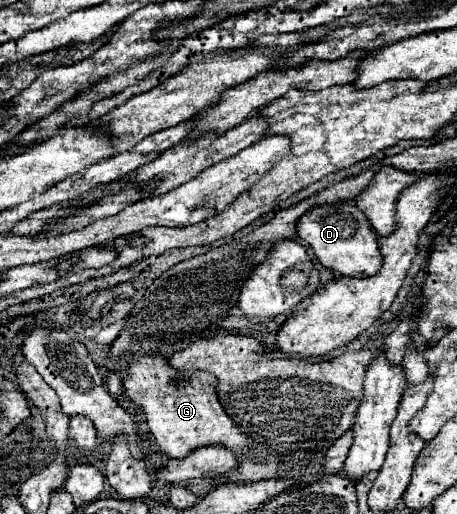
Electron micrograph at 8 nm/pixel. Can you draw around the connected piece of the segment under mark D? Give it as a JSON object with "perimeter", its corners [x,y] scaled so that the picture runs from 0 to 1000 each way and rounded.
{"perimeter":[[[775,389],[678,405],[652,424],[648,459],[683,482],[691,506],[709,521],[722,521],[740,537],[818,537],[836,521],[827,455],[814,447],[801,420],[775,401]]]}

